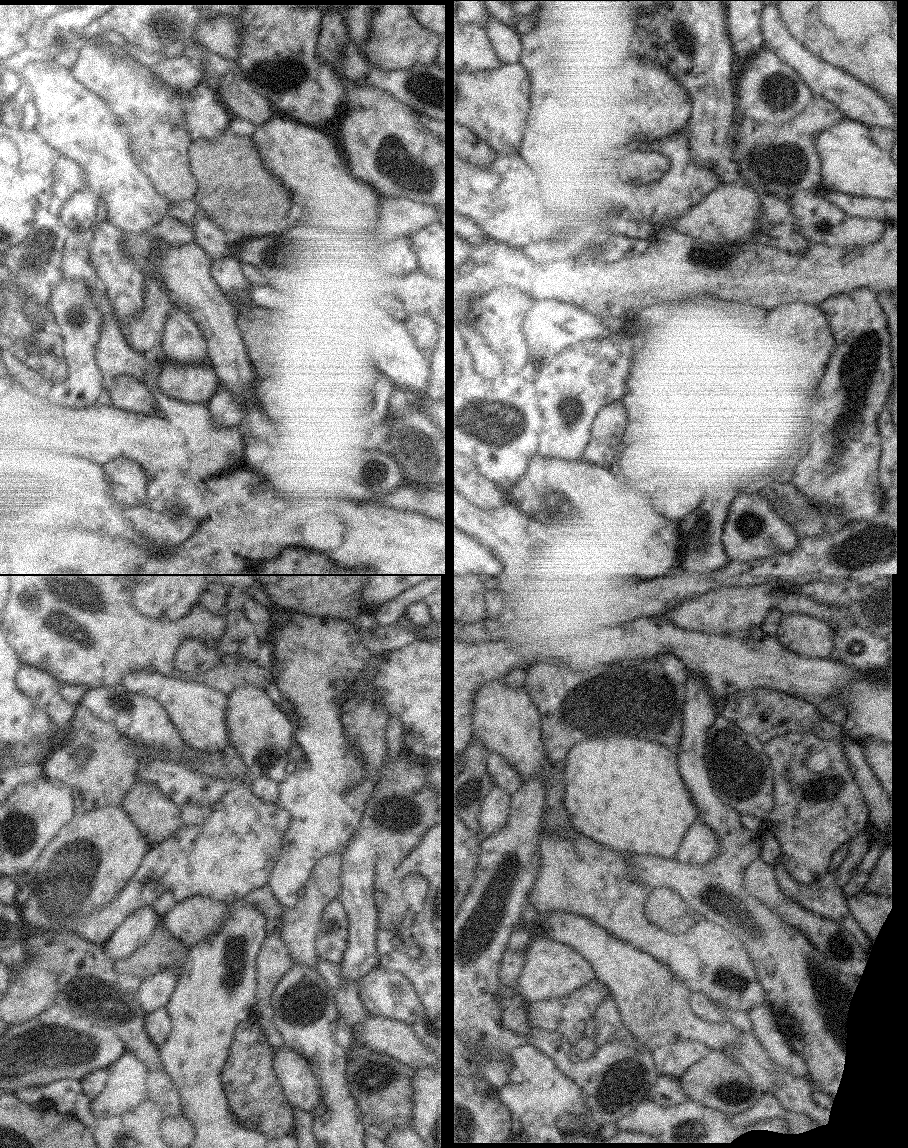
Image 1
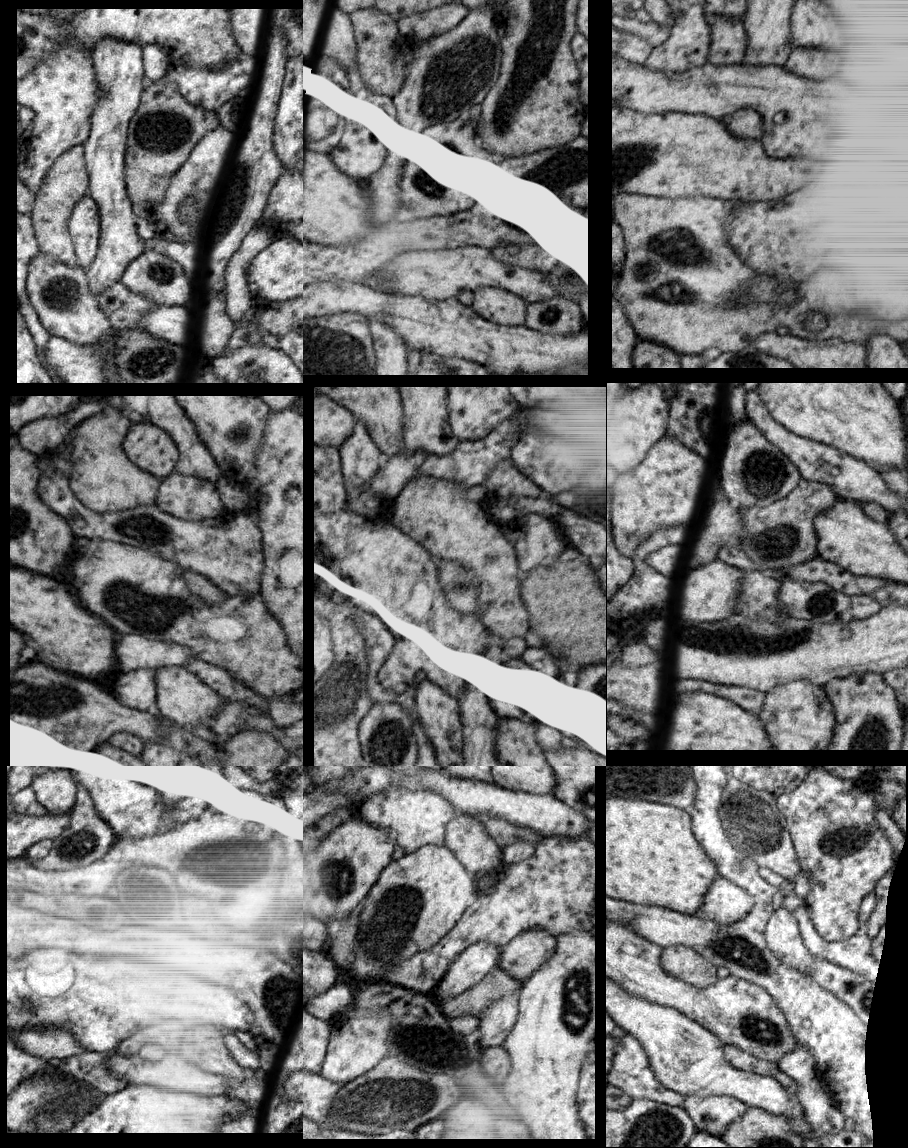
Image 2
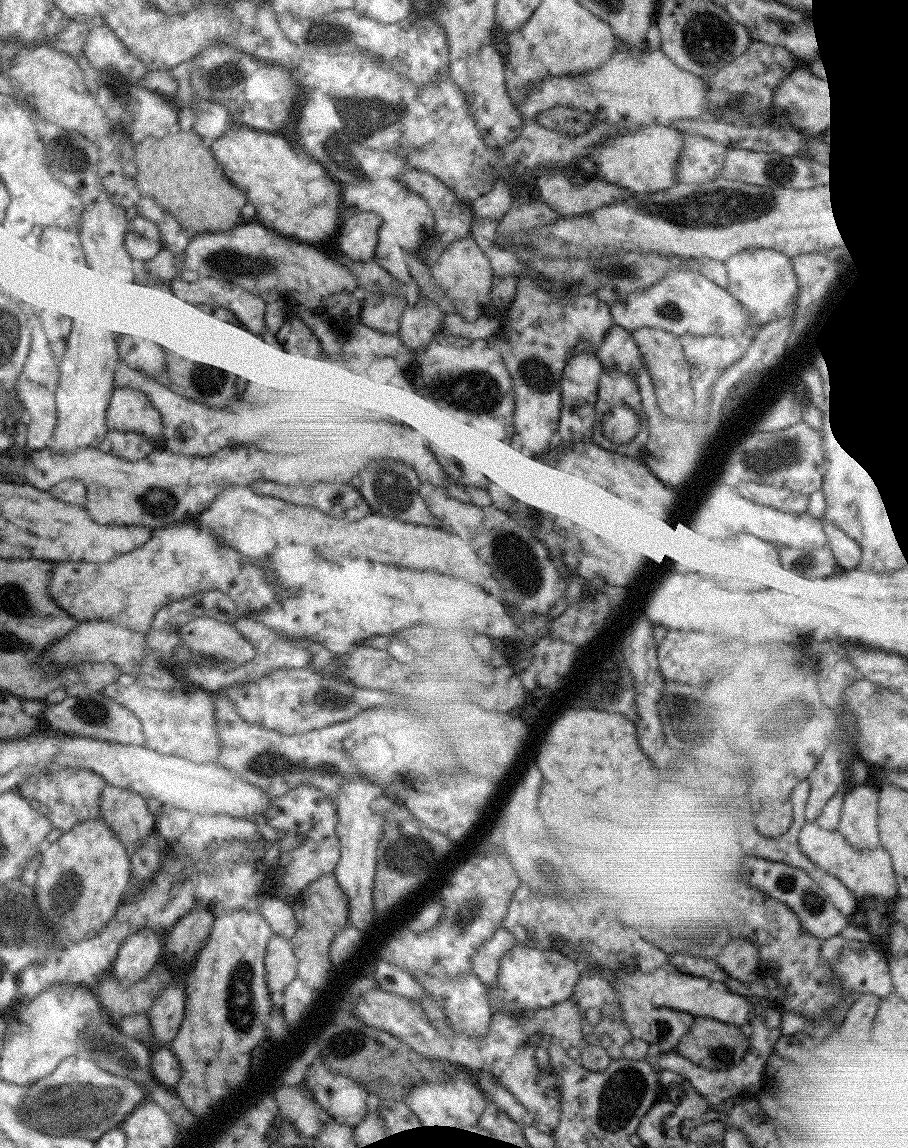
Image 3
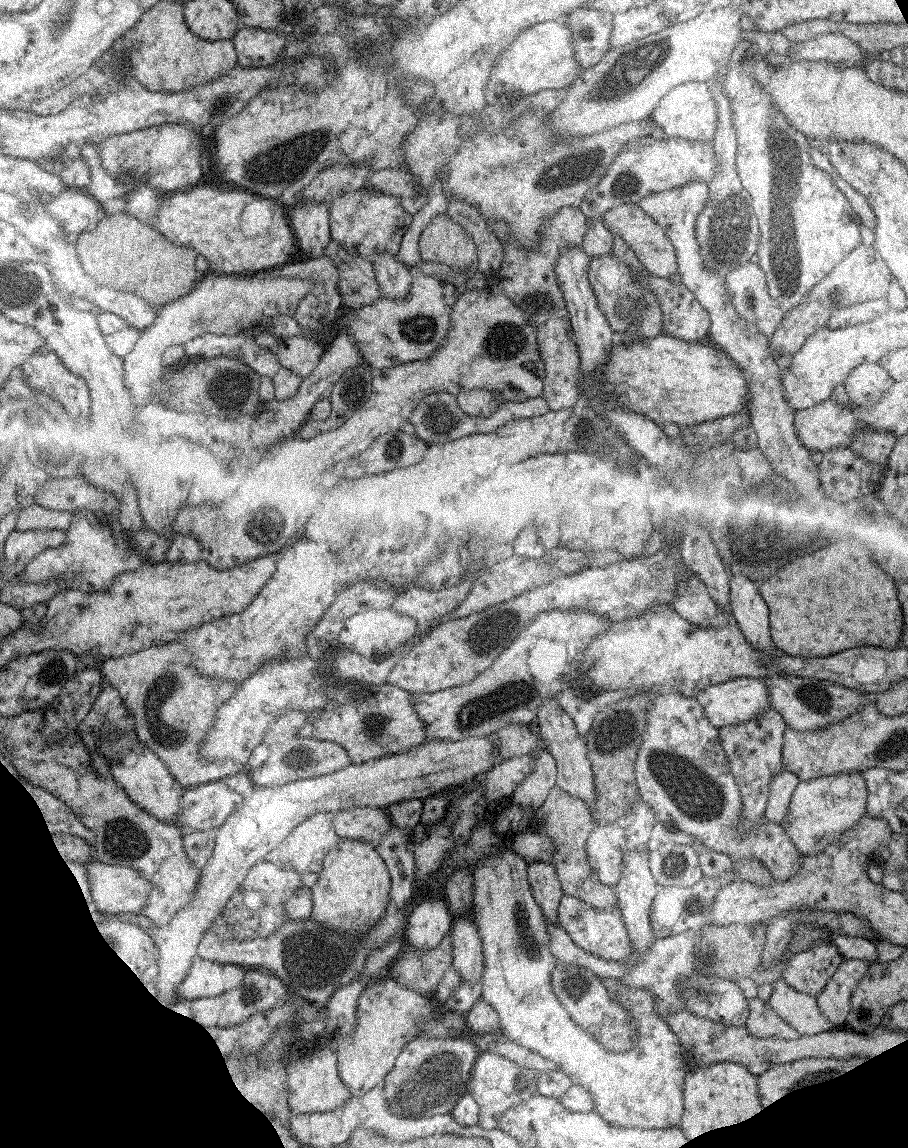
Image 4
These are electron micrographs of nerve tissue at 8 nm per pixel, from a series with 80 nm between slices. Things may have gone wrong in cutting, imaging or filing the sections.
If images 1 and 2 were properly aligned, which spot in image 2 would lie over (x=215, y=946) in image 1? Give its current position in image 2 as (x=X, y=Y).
(x=553, y=983)

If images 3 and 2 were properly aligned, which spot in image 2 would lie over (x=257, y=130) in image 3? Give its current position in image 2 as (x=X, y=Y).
(x=40, y=578)

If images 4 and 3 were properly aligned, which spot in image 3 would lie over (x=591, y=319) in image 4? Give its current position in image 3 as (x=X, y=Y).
(x=584, y=417)

